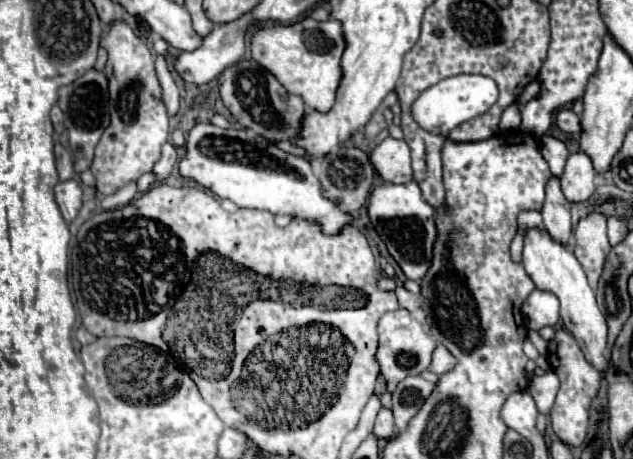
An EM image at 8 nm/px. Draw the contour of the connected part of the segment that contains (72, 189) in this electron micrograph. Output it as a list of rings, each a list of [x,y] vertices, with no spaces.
[[[66,180],[66,182],[58,182],[54,188],[56,194],[56,202],[60,206],[60,212],[64,216],[66,222],[72,222],[82,206],[82,188],[76,180]]]

